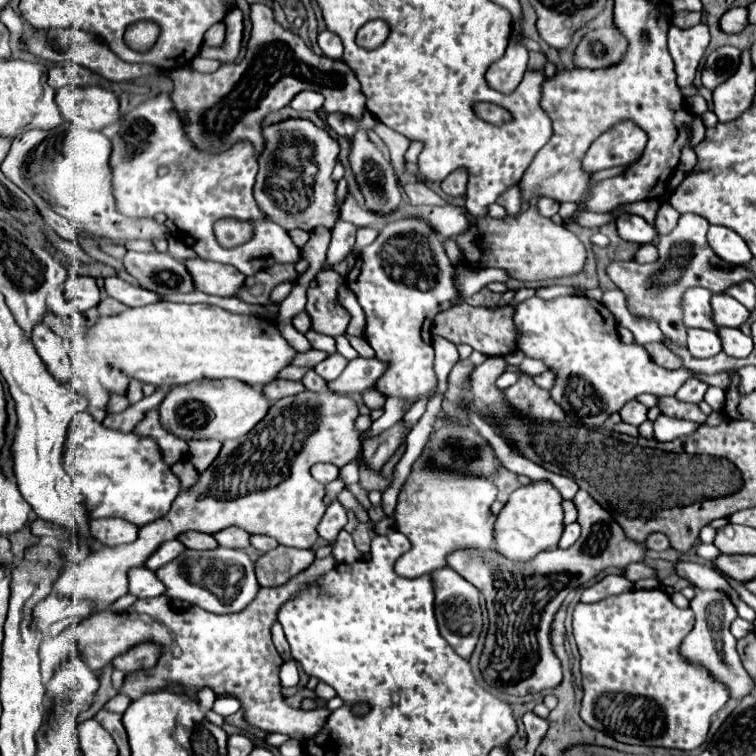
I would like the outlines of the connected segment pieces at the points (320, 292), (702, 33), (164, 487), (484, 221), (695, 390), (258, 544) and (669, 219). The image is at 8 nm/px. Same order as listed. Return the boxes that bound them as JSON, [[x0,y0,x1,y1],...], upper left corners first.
[[307,270,351,338],[669,14,709,86],[63,410,181,528],[457,198,585,280],[675,378,707,404],[251,536,277,552],[655,202,679,236]]

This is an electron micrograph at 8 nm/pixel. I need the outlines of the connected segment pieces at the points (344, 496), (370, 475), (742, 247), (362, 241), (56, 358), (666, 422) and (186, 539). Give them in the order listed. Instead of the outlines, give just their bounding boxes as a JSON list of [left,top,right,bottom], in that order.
[[337,488,369,520],[361,462,391,492],[707,226,753,264],[353,228,375,256],[31,322,69,384],[655,414,699,442],[179,532,219,550]]

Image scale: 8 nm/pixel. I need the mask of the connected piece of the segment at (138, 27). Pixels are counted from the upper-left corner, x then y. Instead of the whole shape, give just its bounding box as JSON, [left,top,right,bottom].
[125,22,159,48]

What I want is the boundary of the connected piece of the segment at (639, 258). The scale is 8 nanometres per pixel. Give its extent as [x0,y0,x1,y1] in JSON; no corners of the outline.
[635,244,659,264]

